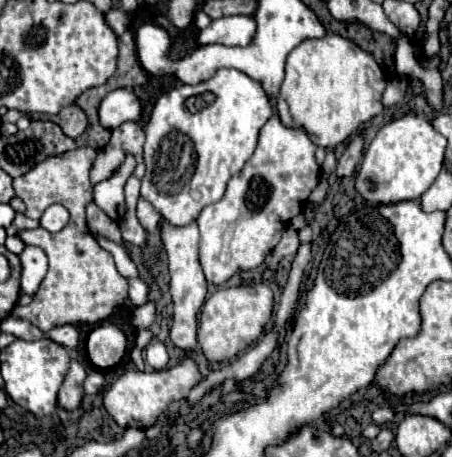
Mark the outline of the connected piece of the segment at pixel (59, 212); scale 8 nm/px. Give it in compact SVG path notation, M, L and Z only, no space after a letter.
M55 203L45 209L45 213L41 217L41 227L47 229L49 233L57 233L67 225L67 221L69 221L69 211L63 205Z

